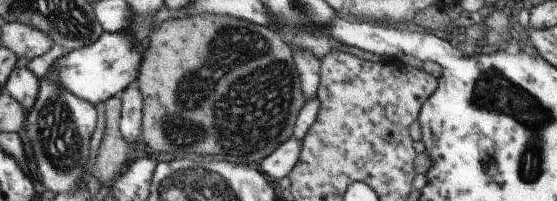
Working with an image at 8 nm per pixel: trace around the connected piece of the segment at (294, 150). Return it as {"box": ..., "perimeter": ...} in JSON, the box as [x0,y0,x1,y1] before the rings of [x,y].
{"box":[257,138,302,181],"perimeter":[[[291,138],[274,149],[268,157],[259,162],[257,168],[268,177],[276,181],[286,177],[292,171],[292,167],[298,163],[302,153],[302,144],[298,139]]]}

